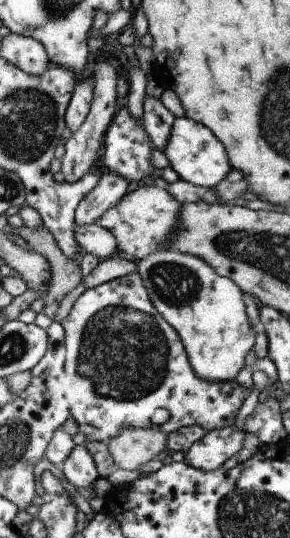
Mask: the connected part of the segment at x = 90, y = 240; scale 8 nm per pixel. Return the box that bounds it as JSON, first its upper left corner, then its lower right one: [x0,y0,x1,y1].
[75,224,120,260]

